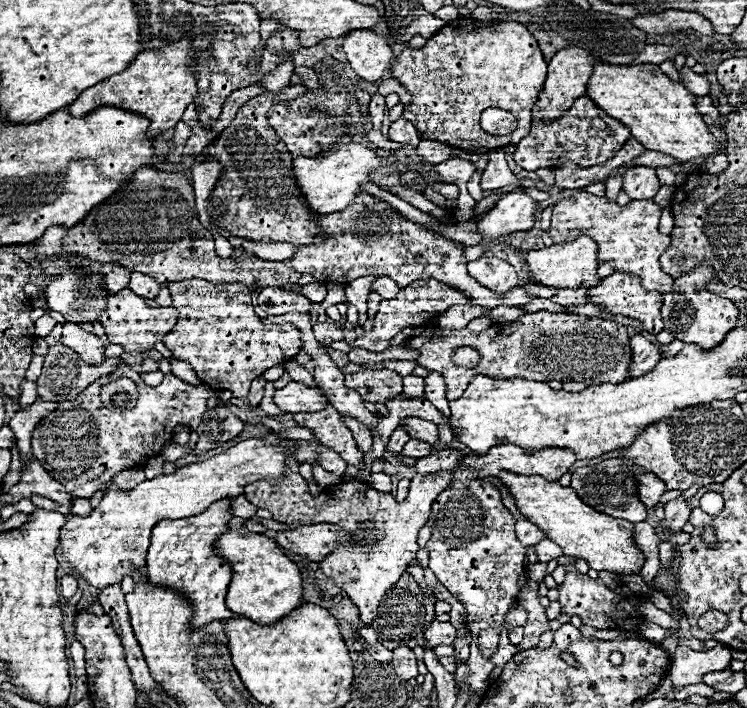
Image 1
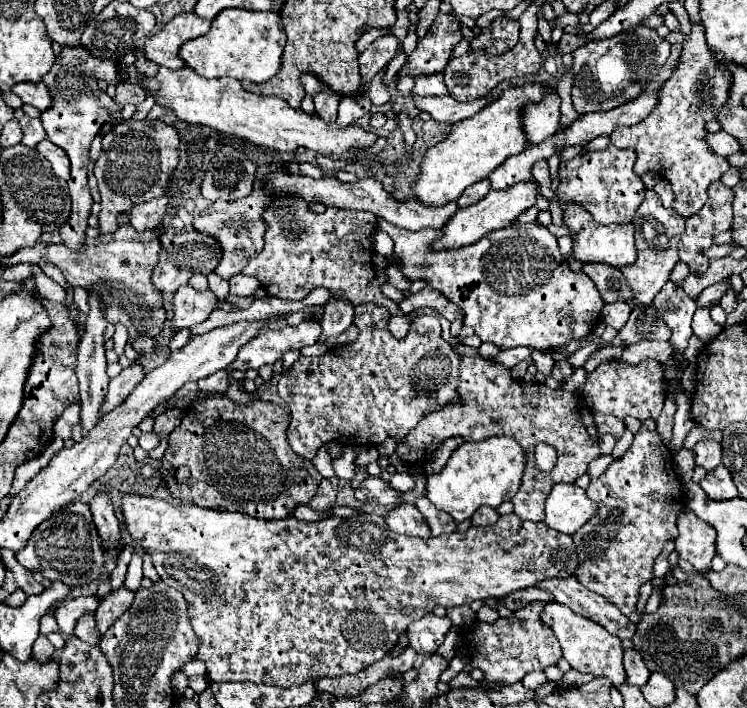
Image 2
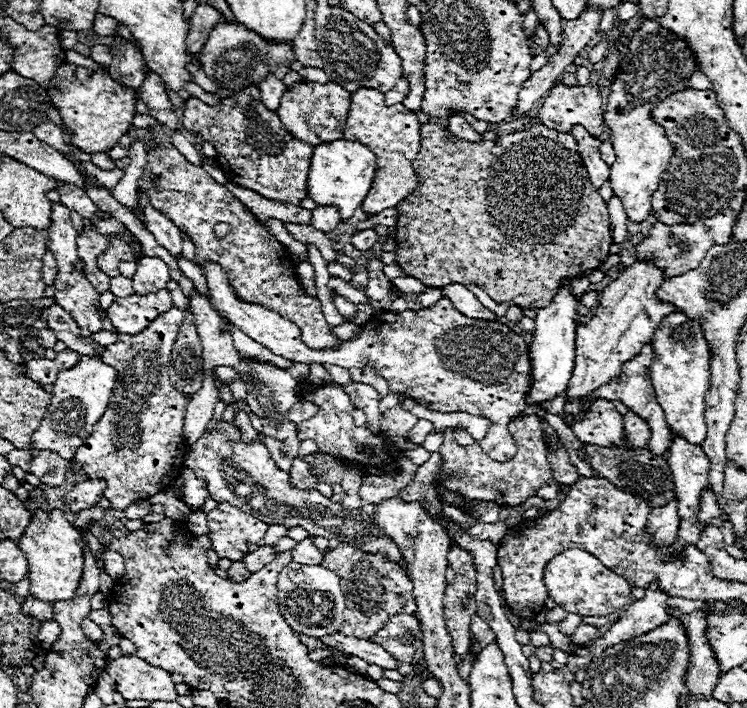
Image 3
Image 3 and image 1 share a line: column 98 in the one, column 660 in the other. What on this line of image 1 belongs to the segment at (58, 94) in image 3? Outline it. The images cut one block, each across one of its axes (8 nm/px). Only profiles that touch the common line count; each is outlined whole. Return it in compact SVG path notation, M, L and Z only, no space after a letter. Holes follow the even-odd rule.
M596 62L586 86L586 96L608 116L628 126L632 136L646 150L662 152L686 162L700 156L714 156L720 148L718 140L700 118L692 102L694 96L682 82L672 82L656 64L614 66L608 62Z

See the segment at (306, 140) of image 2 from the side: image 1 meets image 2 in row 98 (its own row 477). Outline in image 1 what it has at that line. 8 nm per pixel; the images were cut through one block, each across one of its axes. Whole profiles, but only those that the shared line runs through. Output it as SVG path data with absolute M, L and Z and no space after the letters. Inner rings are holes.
M250 438L206 462L188 464L184 468L178 468L174 474L162 474L152 480L144 480L128 494L116 492L112 484L104 494L100 506L92 510L90 516L82 518L74 514L70 520L66 520L60 530L62 554L70 560L76 572L98 590L120 584L124 576L132 576L136 580L140 578L136 572L146 566L144 560L150 546L150 532L160 520L196 516L218 500L240 496L244 486L256 480L278 484L284 476L284 458L288 454L292 454L298 464L320 464L324 470L336 476L342 476L346 470L346 460L316 440L298 440L294 446L288 446L284 442L268 444L264 440Z

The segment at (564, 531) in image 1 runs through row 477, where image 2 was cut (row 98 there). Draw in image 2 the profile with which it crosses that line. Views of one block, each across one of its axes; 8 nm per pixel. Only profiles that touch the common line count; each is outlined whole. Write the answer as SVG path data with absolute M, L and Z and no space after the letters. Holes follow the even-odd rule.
M542 84L506 88L500 98L488 104L482 112L452 124L446 140L428 148L424 154L418 180L412 184L416 200L424 206L444 206L446 202L454 202L470 184L484 180L484 176L488 176L508 156L520 154L526 148L526 138L520 130L520 108L524 102L538 102L542 96Z

